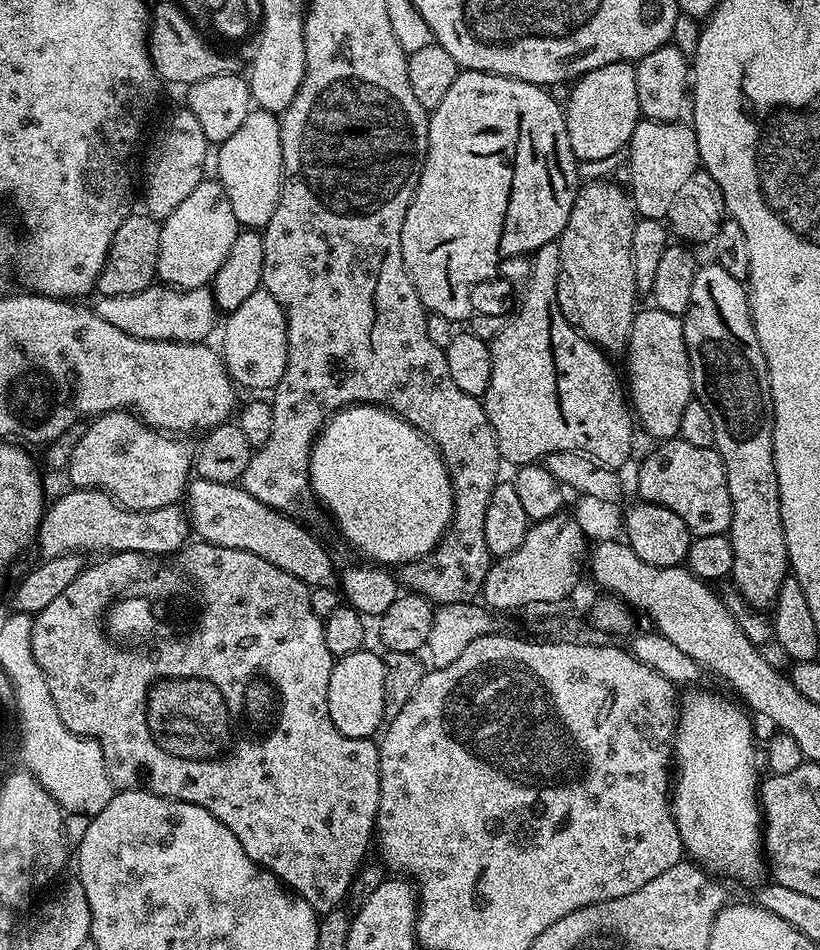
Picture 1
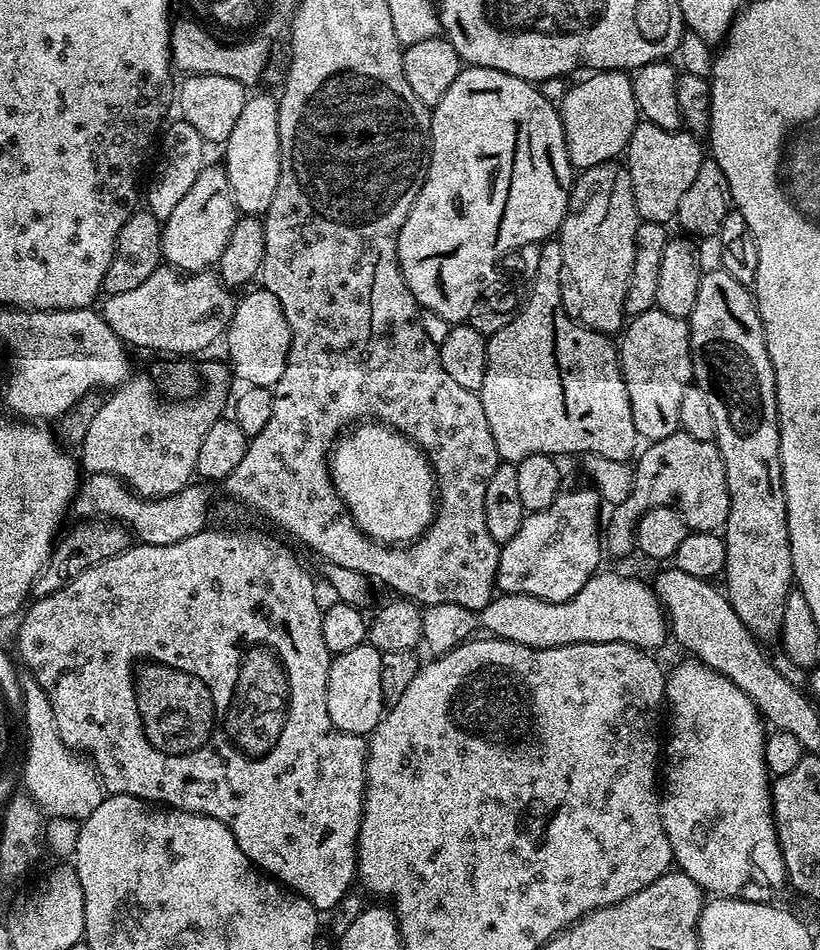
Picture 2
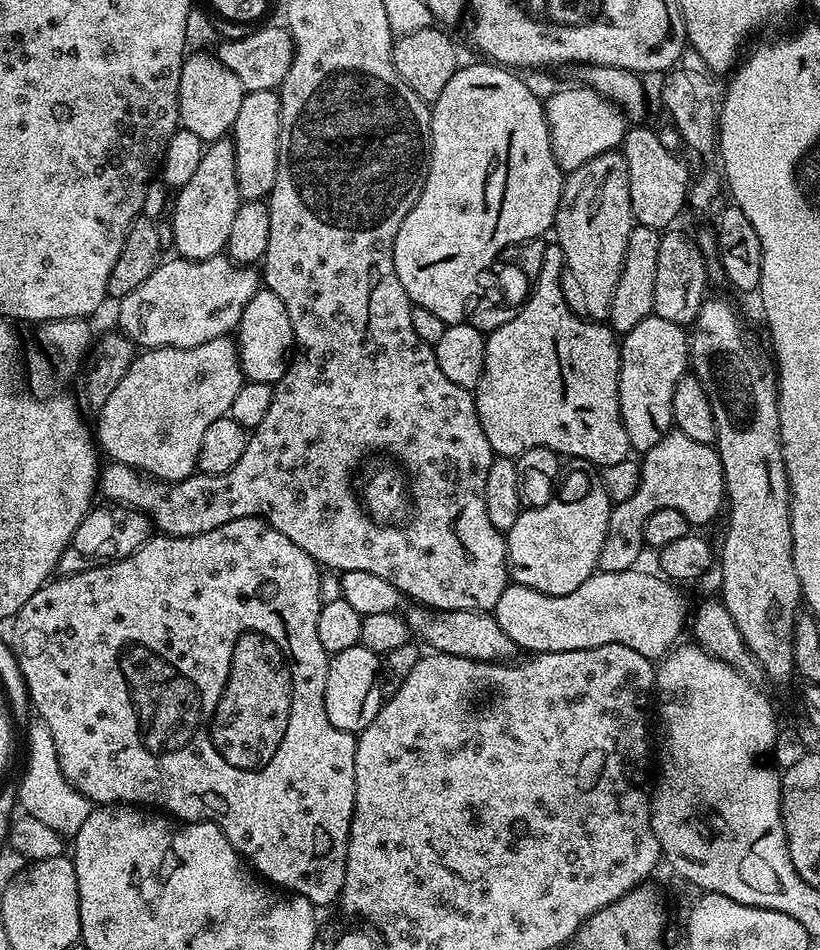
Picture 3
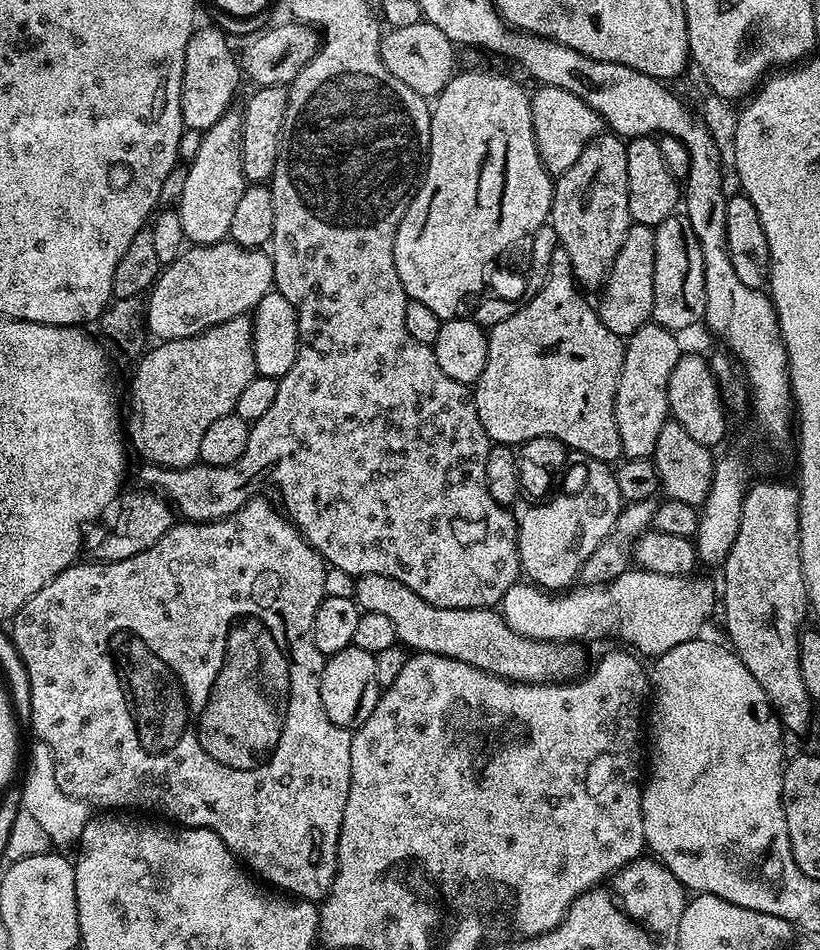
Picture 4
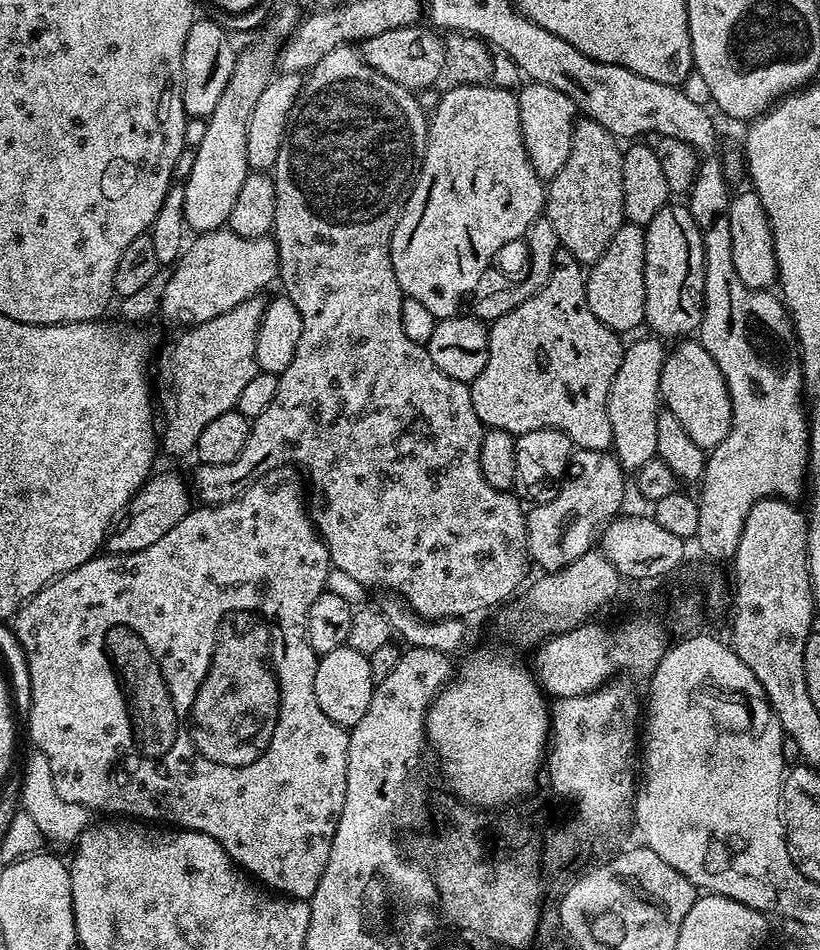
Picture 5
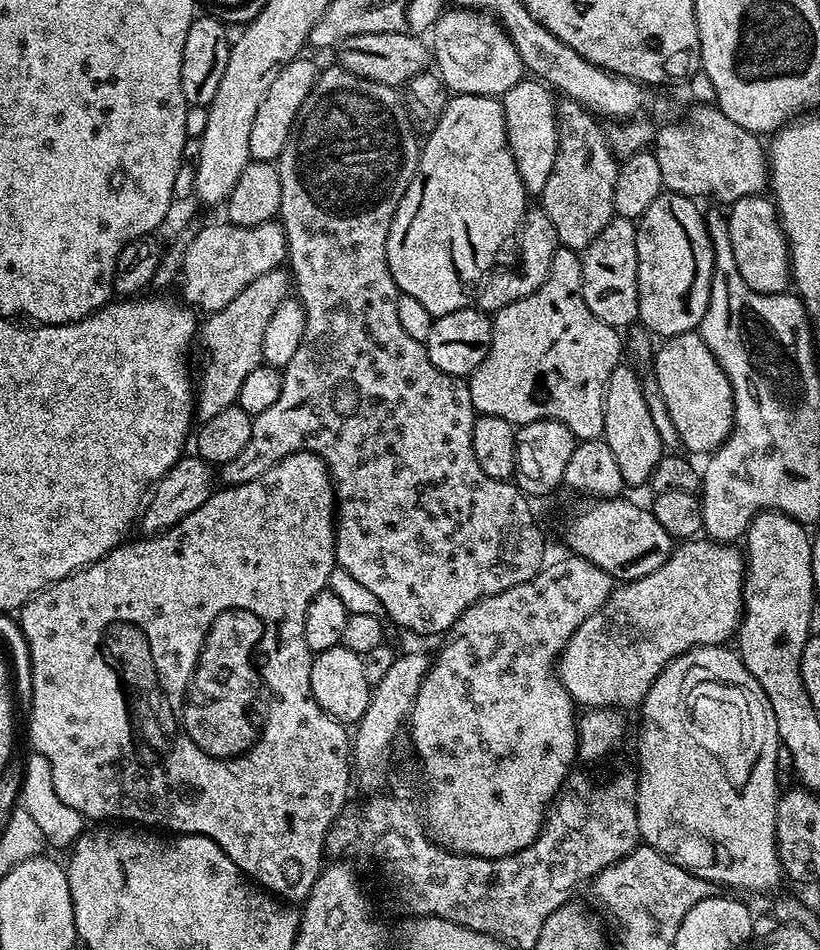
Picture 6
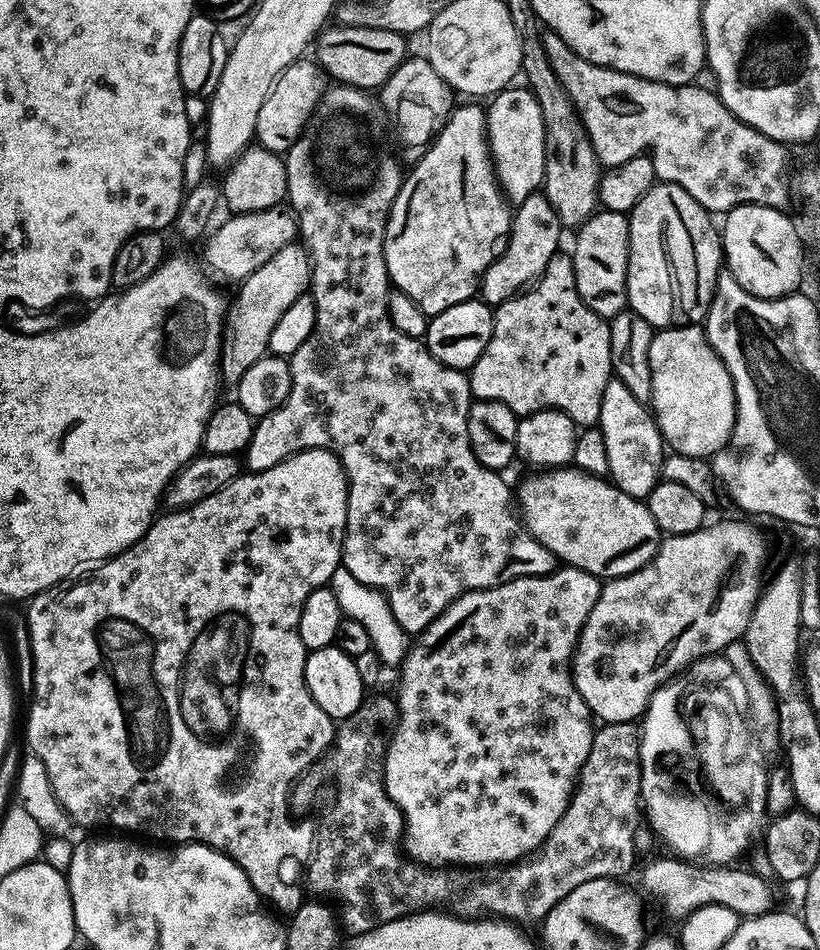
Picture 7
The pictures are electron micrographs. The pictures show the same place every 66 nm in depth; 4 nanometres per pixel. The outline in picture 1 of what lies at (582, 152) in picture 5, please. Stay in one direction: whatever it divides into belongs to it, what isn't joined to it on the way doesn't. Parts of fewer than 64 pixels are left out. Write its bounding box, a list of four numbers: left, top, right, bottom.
[559,180,638,353]

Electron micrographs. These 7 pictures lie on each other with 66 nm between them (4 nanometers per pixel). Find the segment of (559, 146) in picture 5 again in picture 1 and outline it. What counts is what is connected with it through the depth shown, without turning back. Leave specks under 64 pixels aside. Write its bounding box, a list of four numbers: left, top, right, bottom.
[564,60,642,161]

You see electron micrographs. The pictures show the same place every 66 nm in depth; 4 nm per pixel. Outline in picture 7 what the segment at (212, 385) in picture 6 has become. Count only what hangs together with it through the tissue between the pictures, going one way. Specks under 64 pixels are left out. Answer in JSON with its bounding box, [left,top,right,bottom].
[220,242,311,385]

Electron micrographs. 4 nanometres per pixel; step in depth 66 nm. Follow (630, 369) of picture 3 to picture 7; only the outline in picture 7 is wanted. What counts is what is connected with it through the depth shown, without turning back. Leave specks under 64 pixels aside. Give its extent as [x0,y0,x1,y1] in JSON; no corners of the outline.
[598,378,666,498]

